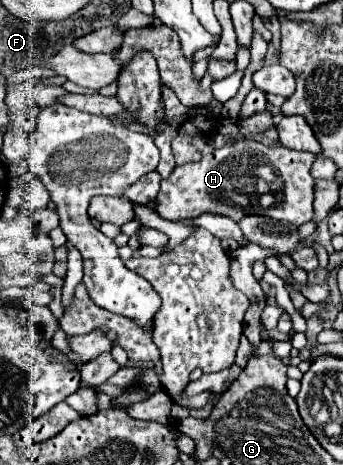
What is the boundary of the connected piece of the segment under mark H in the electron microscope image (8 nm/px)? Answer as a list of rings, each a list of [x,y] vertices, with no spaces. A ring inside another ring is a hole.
[[[271,111],[253,113],[247,119],[237,121],[235,125],[227,123],[217,131],[221,135],[231,135],[233,143],[227,143],[221,149],[215,149],[211,155],[205,155],[197,163],[187,163],[175,167],[175,171],[161,181],[161,191],[157,195],[155,211],[169,221],[179,221],[185,217],[197,217],[205,211],[221,213],[231,217],[233,221],[243,215],[269,215],[279,221],[289,221],[299,227],[313,217],[313,195],[315,195],[315,179],[311,177],[311,165],[315,163],[315,153],[309,151],[293,151],[275,143],[275,147],[267,147],[259,141],[247,139],[245,135],[263,135],[273,127]],[[273,167],[271,177],[261,177],[255,169]]]

